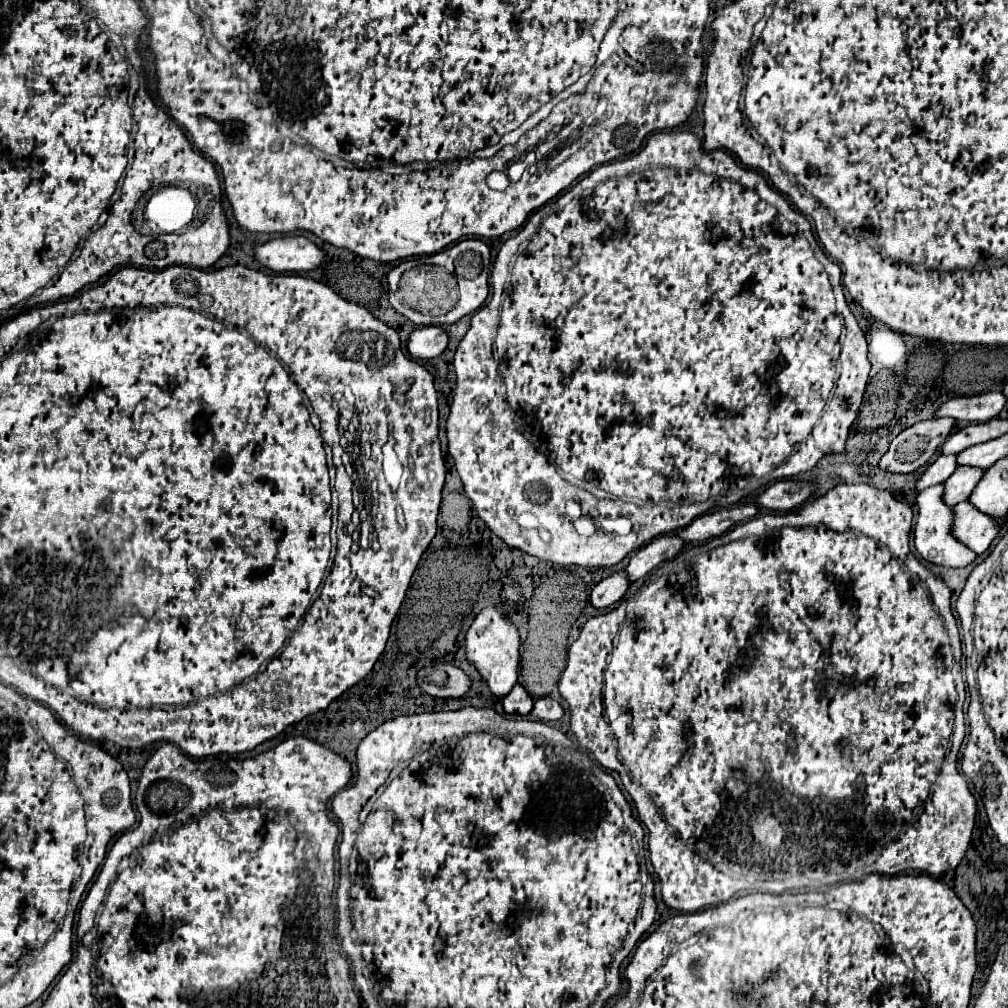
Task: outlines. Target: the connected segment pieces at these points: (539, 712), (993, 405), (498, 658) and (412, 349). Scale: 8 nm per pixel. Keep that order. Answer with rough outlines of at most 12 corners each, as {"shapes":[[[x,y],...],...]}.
{"shapes":[[[538,698],[530,716],[534,720],[560,720],[562,706],[556,700]],[[1000,392],[956,396],[934,418],[988,422],[1000,414]],[[502,606],[466,632],[466,660],[504,698],[518,680],[520,638]],[[420,326],[410,332],[412,358],[430,360],[448,346],[440,326]]]}

